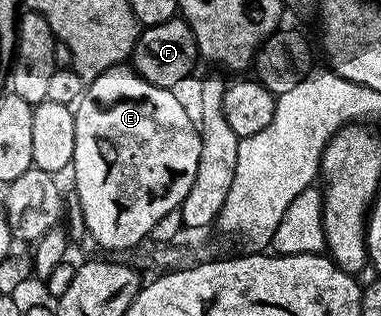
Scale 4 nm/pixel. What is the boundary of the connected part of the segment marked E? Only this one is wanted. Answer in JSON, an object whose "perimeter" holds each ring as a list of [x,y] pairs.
{"perimeter":[[[127,65],[111,67],[102,71],[100,75],[94,76],[86,84],[83,96],[79,102],[74,104],[75,124],[77,125],[77,141],[73,149],[73,161],[71,167],[75,171],[75,195],[79,198],[79,207],[83,210],[83,223],[87,231],[103,247],[111,251],[130,252],[138,248],[139,243],[167,214],[178,212],[179,206],[185,201],[185,193],[193,189],[193,181],[197,177],[197,161],[201,161],[201,137],[196,120],[187,112],[187,107],[175,96],[176,92],[170,87],[158,87],[149,81],[145,81],[134,69]]]}

